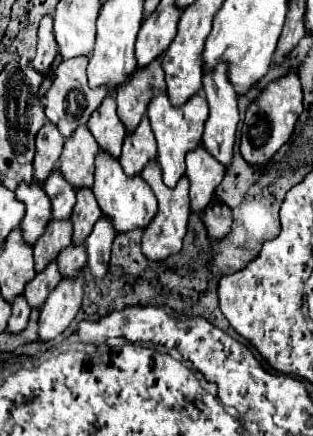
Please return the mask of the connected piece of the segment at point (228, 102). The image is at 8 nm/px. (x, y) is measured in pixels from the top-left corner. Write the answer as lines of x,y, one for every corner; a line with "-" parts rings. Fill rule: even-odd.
218,63
212,71
204,73
204,93
206,101
210,105
210,117
206,121
206,129
202,135
202,145
226,167
230,165
232,159
232,149
234,149
234,139
236,139
236,127
240,121
238,115
238,93
234,91
234,85
230,83
228,77
228,63

